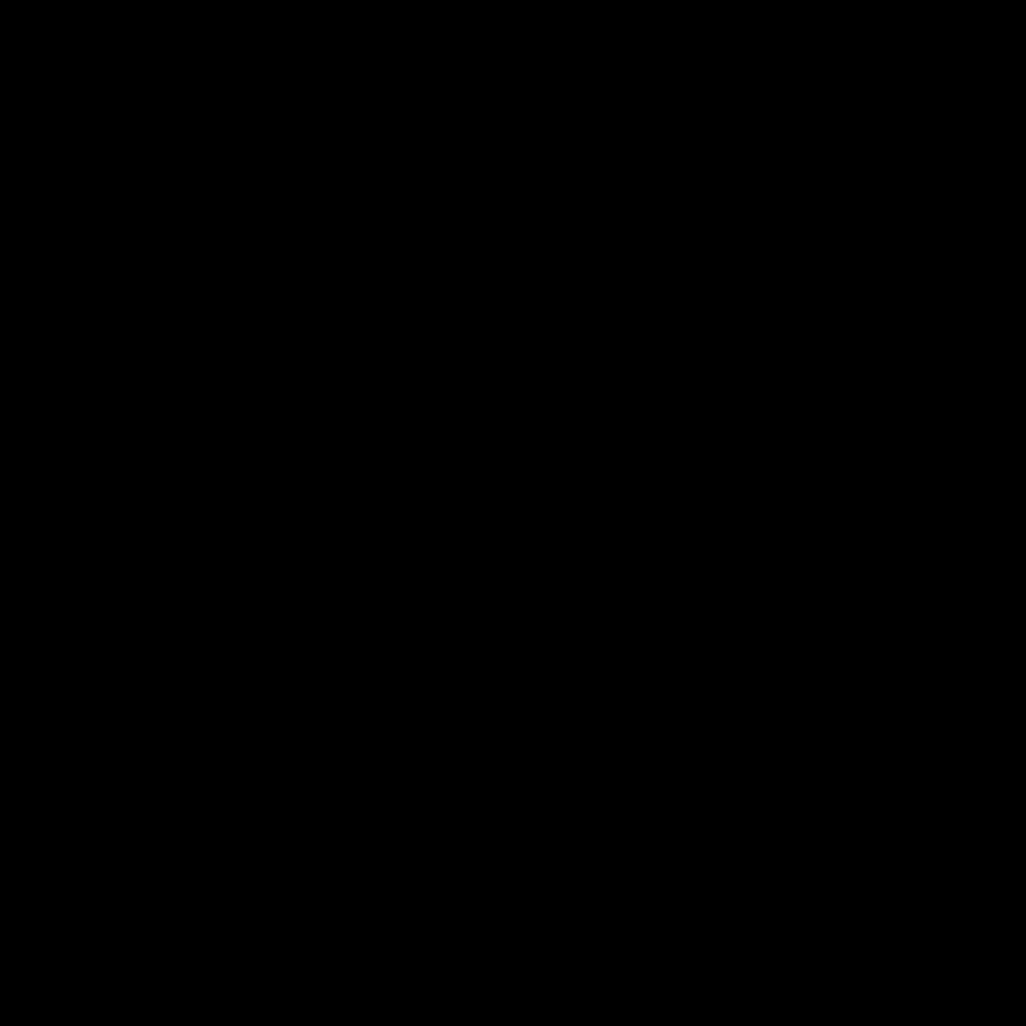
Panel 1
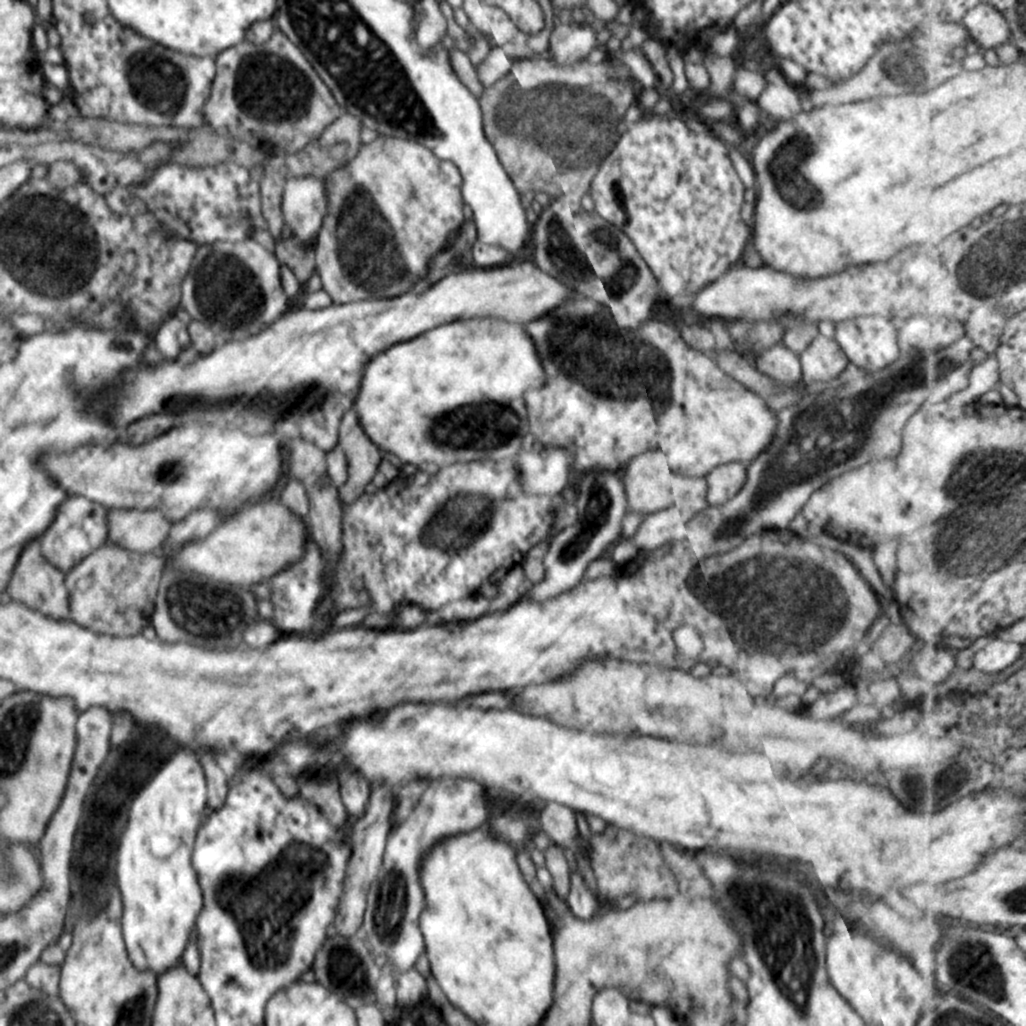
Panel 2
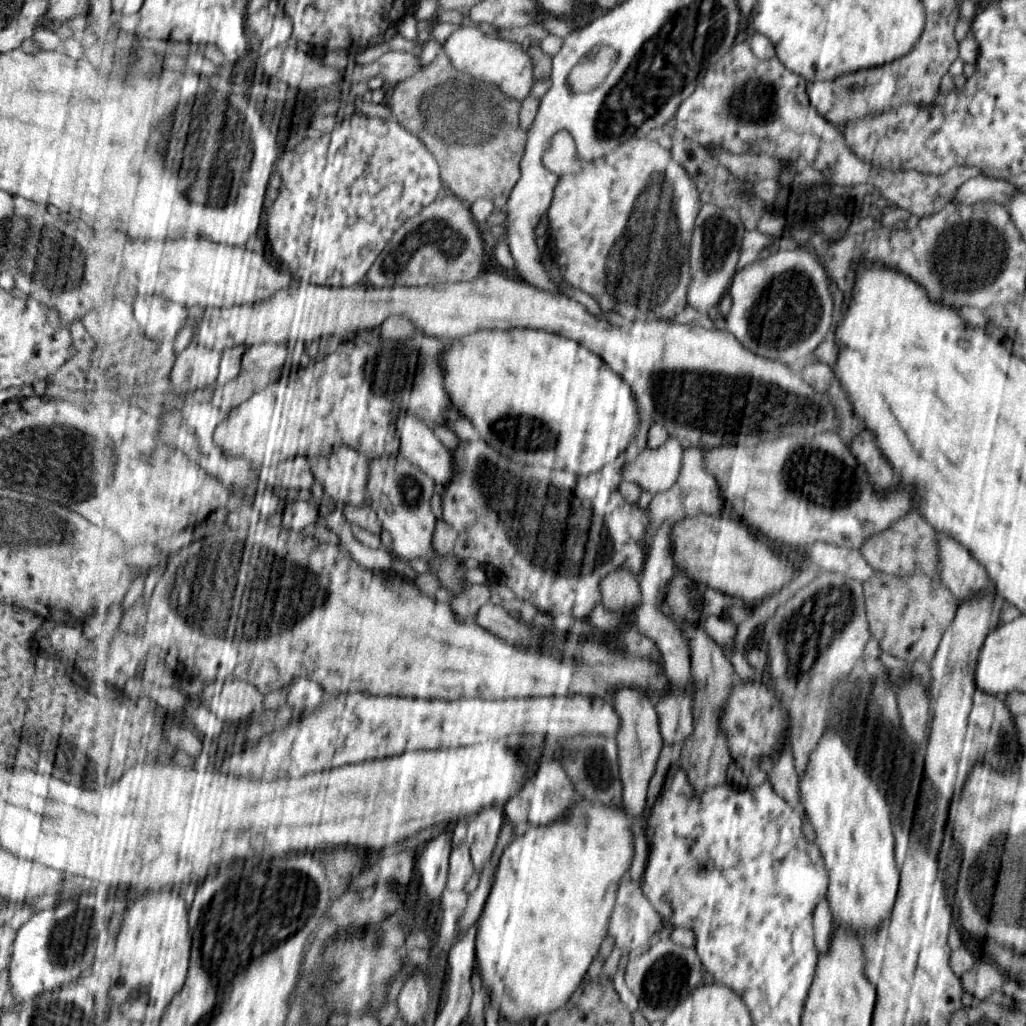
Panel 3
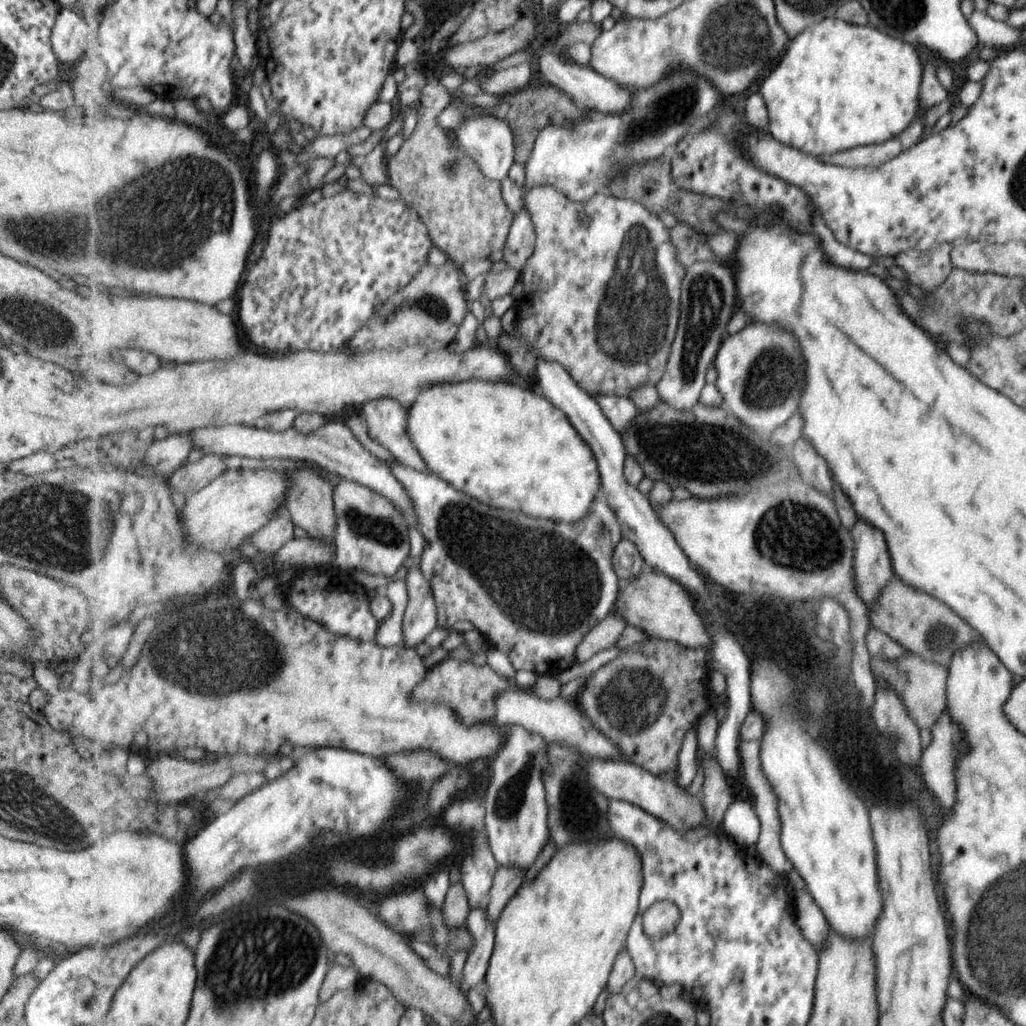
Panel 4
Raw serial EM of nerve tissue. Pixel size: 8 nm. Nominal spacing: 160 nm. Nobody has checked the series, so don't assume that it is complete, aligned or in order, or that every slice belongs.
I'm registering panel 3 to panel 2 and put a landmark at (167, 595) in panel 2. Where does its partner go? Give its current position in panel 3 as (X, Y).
(854, 606)

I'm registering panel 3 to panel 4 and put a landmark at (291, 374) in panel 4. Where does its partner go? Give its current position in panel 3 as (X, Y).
(298, 311)

